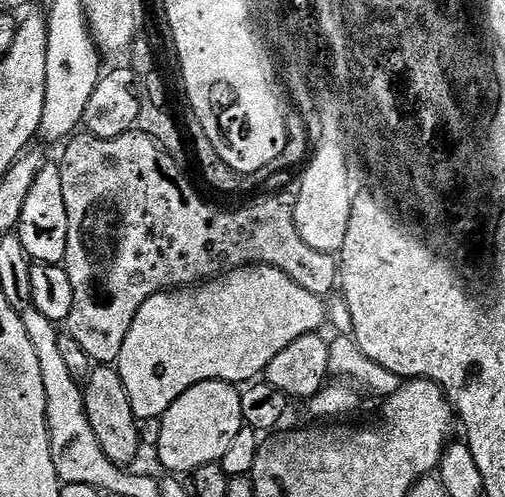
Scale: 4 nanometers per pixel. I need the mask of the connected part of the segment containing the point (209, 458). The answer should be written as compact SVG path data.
M206 381L189 387L189 391L185 391L185 395L181 395L181 399L177 399L173 403L173 407L169 407L169 411L163 413L158 422L158 425L160 424L159 461L171 472L168 474L190 475L196 469L222 462L225 451L229 451L229 447L233 447L233 439L237 439L237 435L245 427L241 411L242 398L242 392L232 382Z

